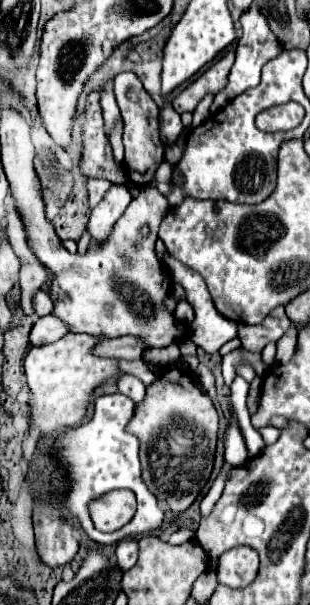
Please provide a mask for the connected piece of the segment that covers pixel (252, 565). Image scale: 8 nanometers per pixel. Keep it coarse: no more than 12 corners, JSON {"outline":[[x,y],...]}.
{"outline":[[251,548],[221,554],[217,580],[245,588],[255,580],[259,556]]}

